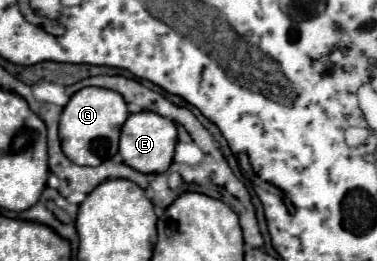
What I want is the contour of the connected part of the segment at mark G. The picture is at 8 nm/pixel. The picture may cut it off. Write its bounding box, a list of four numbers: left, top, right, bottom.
[60,88,128,166]

